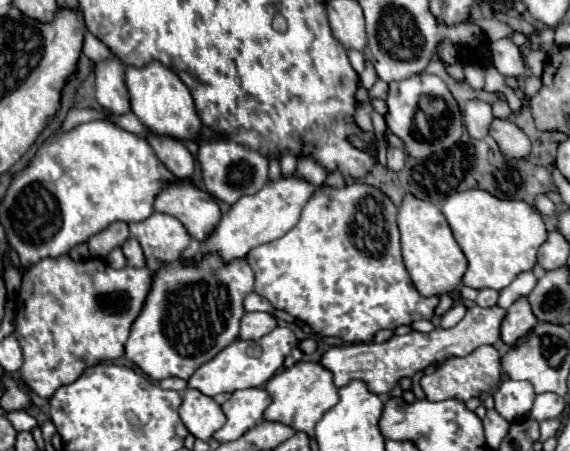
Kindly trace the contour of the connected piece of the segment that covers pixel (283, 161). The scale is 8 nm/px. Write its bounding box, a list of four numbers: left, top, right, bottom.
[279,151,297,177]

